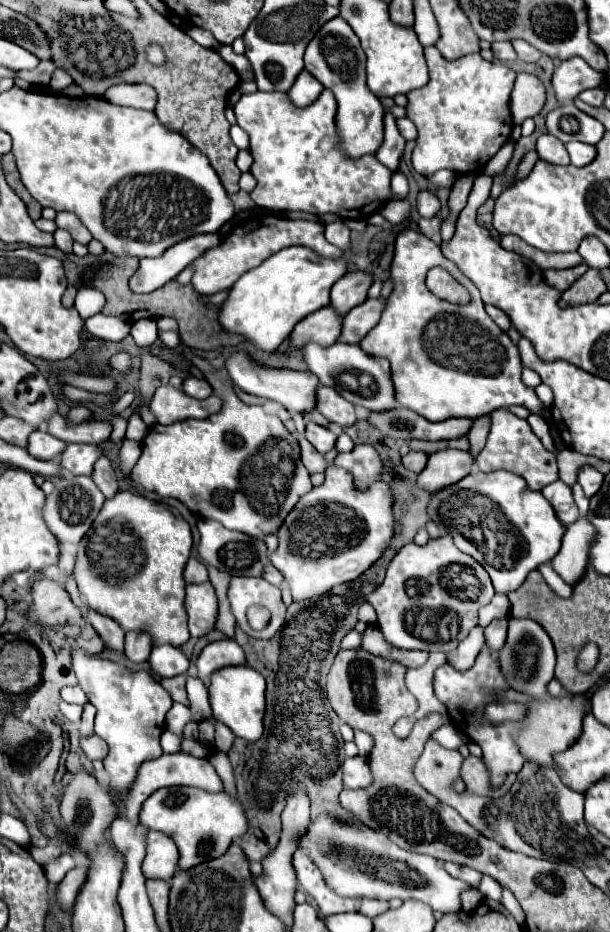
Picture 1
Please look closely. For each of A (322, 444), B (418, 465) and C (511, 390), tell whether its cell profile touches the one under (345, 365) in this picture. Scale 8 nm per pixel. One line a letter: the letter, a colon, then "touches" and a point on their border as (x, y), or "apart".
A: apart
B: apart
C: touches (389, 369)

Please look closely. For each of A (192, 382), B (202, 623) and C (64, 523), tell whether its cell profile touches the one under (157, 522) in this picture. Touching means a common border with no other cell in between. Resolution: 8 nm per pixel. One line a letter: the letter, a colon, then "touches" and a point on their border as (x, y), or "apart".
A: apart
B: touches (186, 611)
C: touches (93, 522)

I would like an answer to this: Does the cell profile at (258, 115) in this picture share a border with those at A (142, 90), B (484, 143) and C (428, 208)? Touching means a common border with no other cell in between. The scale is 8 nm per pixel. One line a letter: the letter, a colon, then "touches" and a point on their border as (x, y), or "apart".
A: apart
B: apart
C: apart

